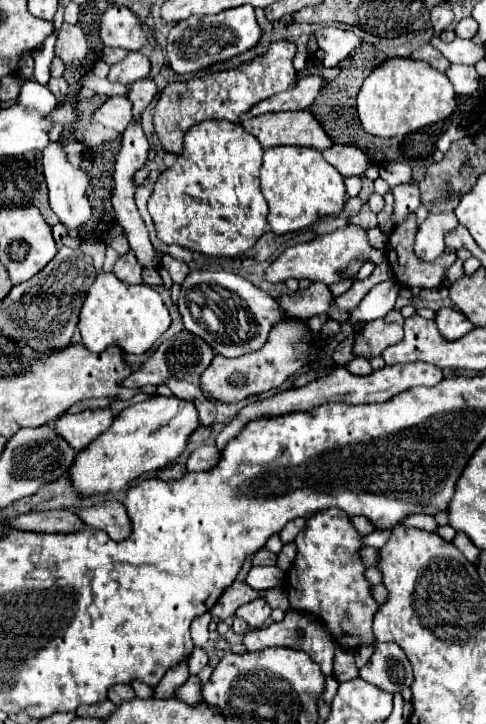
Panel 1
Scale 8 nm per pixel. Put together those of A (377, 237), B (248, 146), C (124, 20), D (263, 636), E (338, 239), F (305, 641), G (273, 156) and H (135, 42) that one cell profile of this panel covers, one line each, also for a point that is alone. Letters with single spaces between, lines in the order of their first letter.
A
B
C H
D F
E
G

